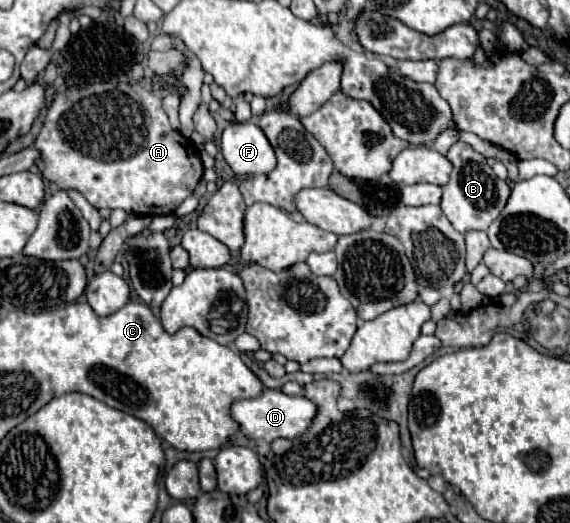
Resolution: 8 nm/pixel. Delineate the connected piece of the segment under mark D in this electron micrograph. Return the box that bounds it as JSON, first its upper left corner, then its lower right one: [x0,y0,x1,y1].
[230,390,316,442]

